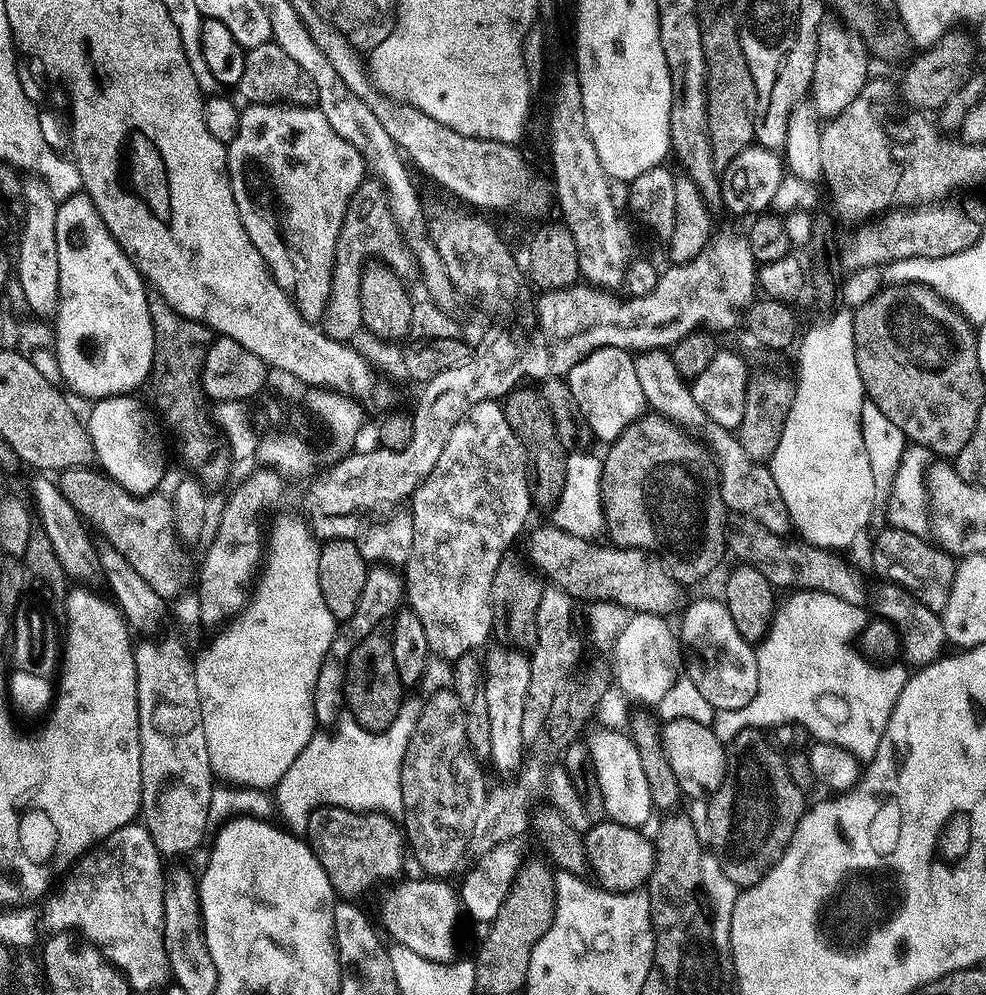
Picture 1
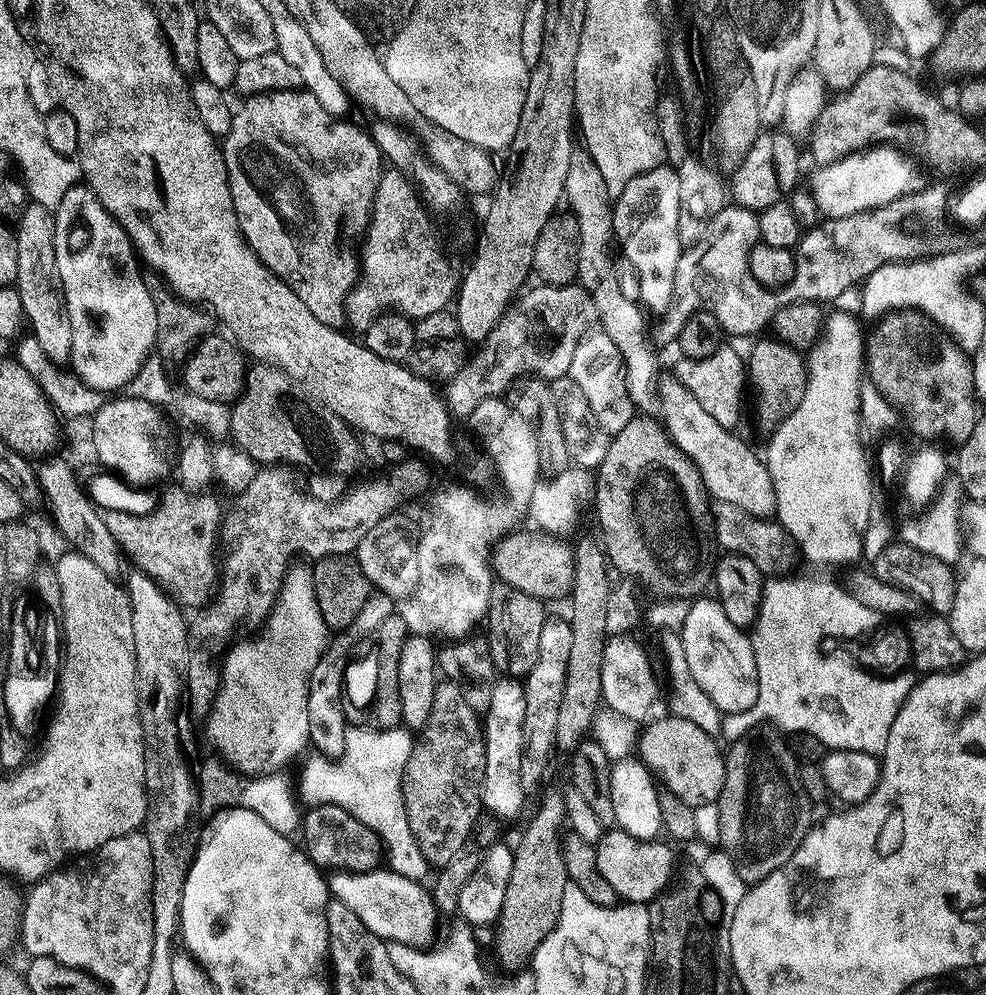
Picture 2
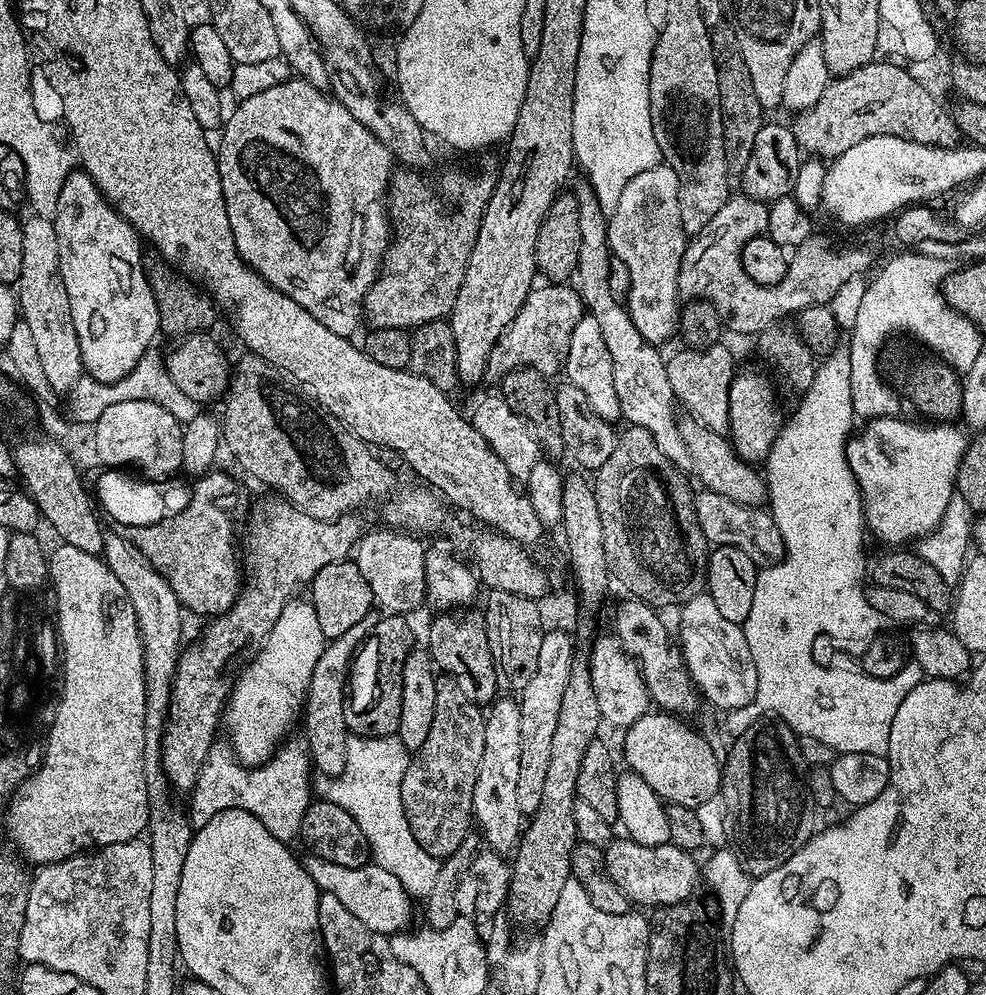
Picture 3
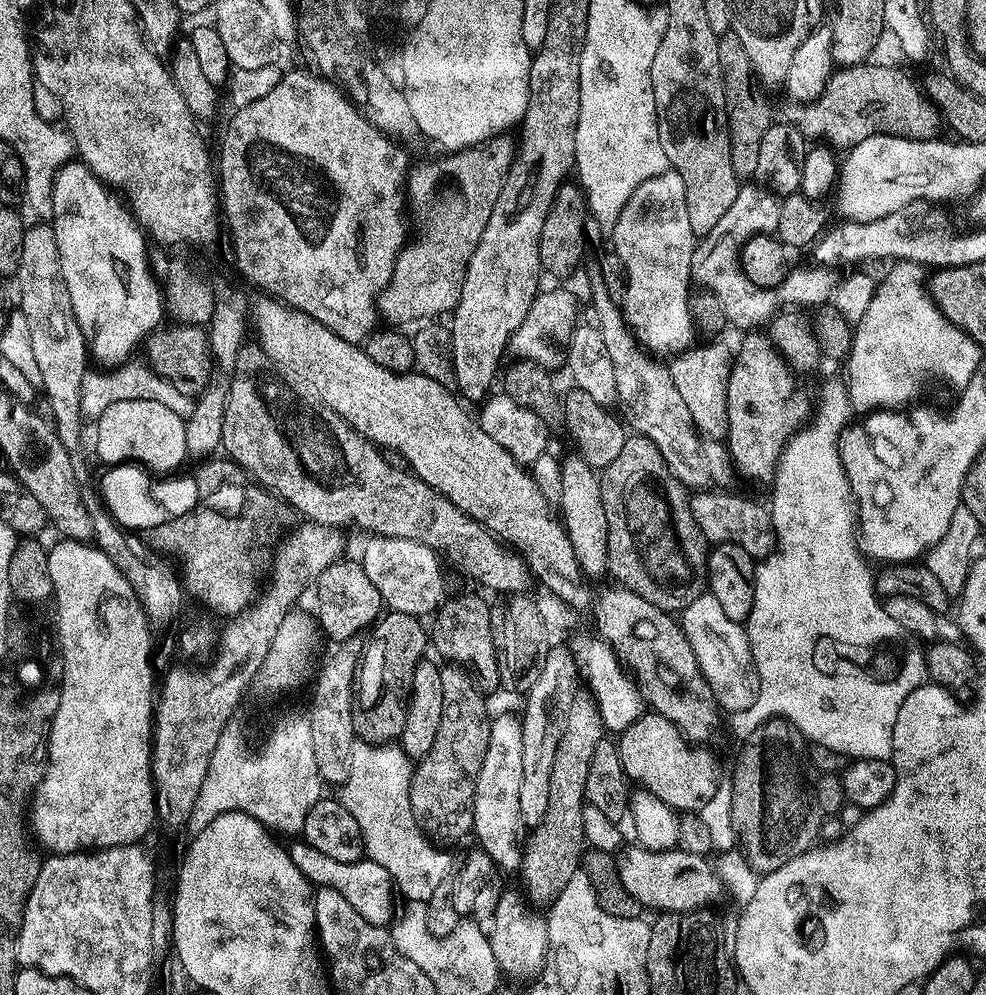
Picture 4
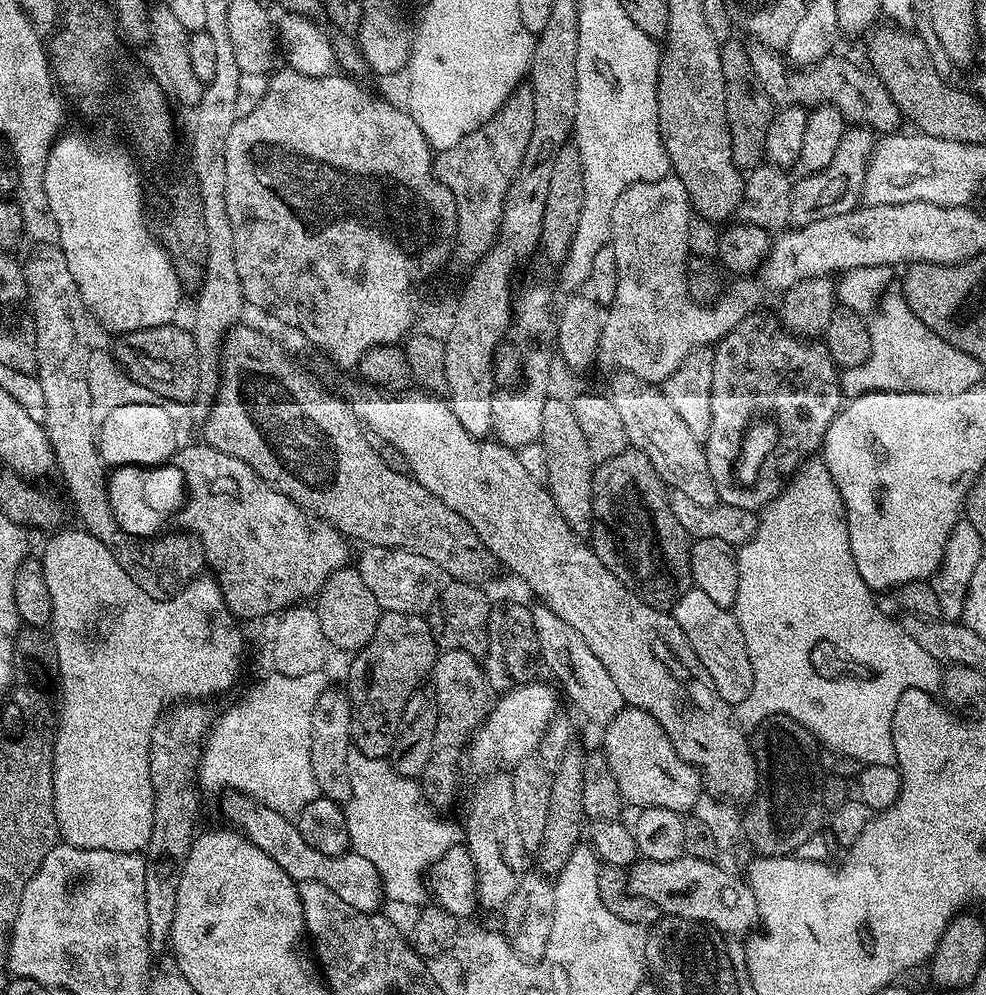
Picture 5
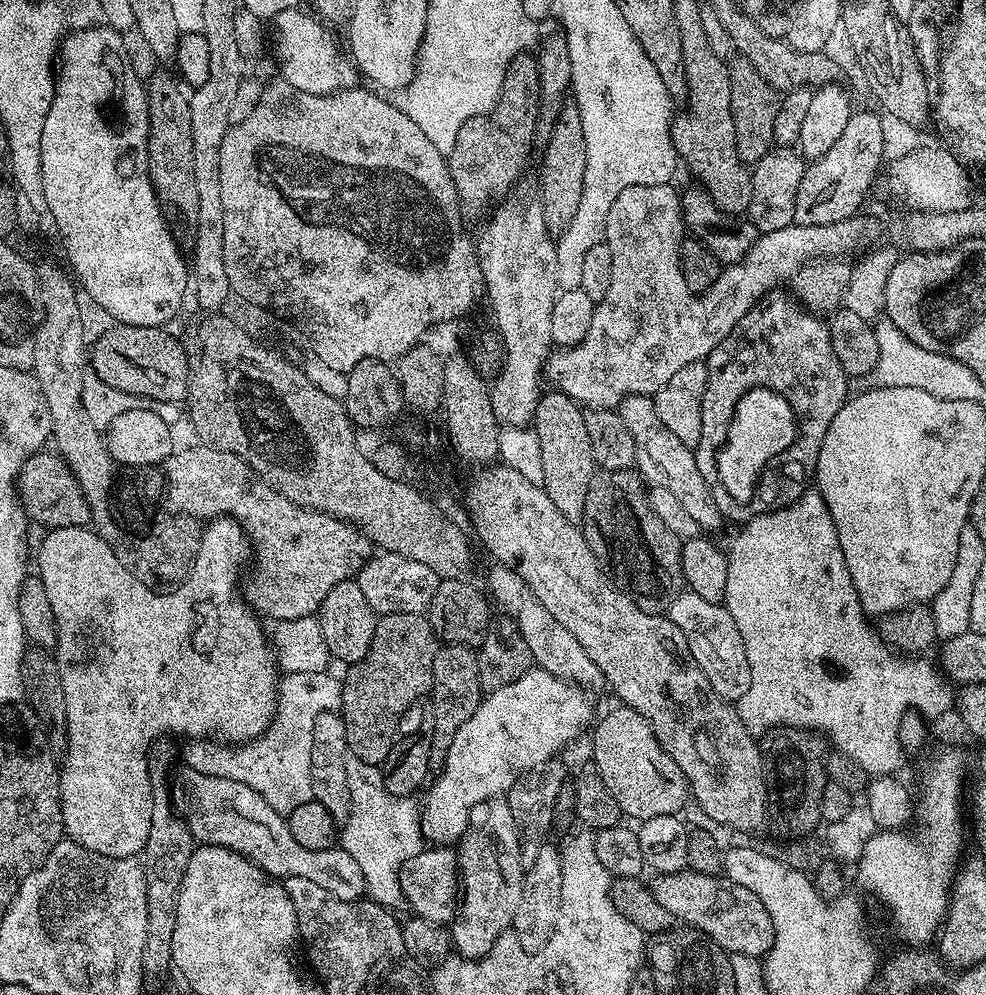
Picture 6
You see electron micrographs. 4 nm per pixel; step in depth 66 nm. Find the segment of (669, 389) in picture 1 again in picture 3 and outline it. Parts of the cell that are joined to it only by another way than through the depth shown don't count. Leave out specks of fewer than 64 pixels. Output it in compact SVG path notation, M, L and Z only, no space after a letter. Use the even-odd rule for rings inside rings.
M695 418L681 419L680 432L684 435L684 444L688 447L690 460L696 463L696 472L705 489L717 492L730 498L736 504L745 504L751 508L759 508L769 495L768 486L763 475L756 473L757 469L736 453L732 441L727 435L710 430Z

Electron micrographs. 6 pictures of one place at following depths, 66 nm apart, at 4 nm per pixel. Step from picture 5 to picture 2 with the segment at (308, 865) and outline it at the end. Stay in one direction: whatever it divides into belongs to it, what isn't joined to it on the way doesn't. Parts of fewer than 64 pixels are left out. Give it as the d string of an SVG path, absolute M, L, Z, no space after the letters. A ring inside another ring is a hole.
M389 868L364 872L338 872L329 877L329 893L348 906L371 933L385 942L414 947L431 945L440 917L433 893L421 881L402 876Z

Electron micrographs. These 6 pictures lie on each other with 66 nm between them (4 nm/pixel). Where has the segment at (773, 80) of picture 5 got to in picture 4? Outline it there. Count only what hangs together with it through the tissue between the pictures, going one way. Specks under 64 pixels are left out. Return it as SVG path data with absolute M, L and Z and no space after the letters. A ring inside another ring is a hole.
M850 64L833 71L816 100L805 103L800 116L821 132L833 149L851 150L871 136L899 136L900 112L931 112L933 107L920 98L915 84L896 68L884 64Z

